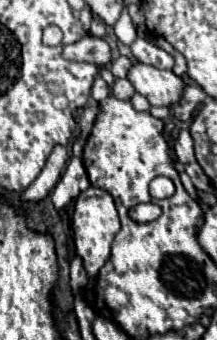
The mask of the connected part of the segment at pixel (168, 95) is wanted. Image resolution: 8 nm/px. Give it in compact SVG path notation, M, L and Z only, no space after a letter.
M134 61L134 65L130 67L128 81L140 95L144 95L150 101L150 105L166 105L166 107L178 101L184 87L184 81L172 71L160 71L140 61Z

